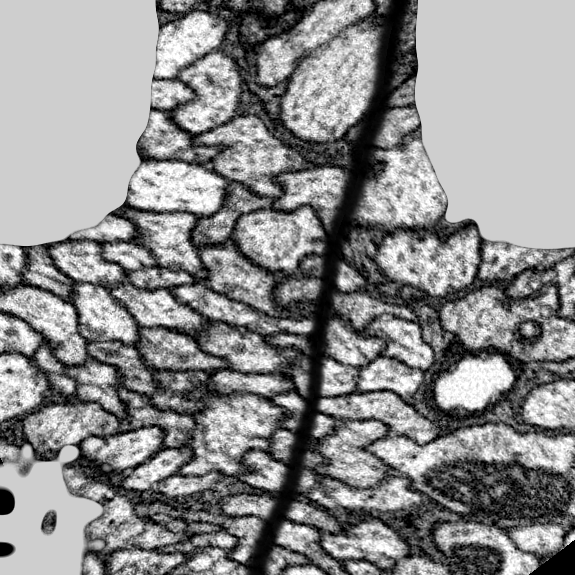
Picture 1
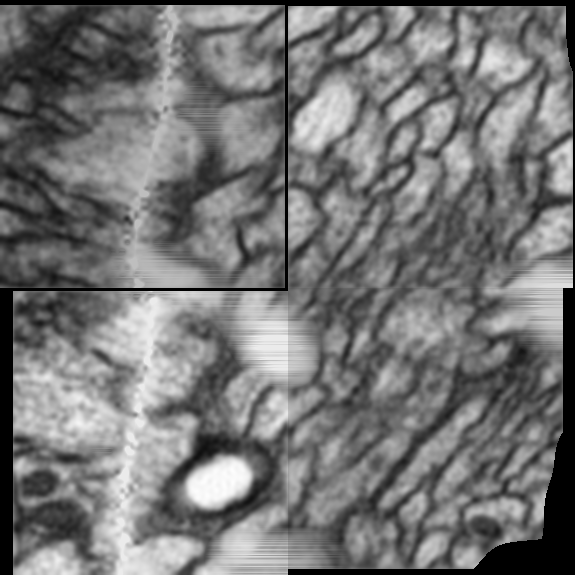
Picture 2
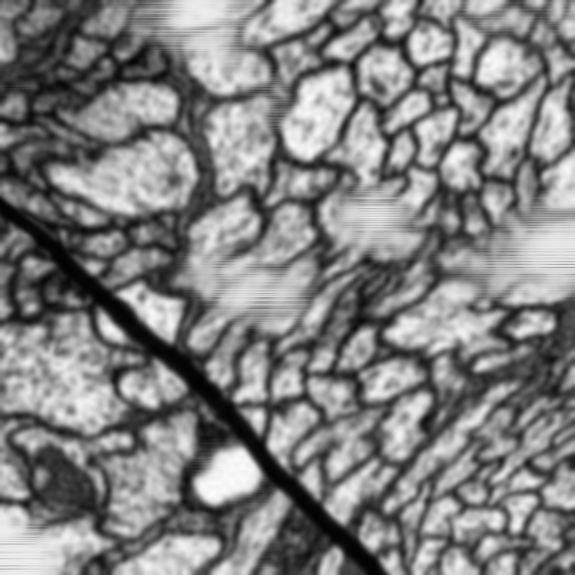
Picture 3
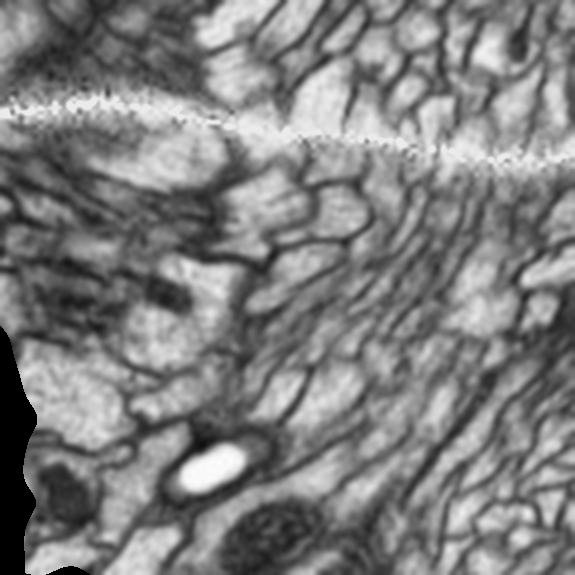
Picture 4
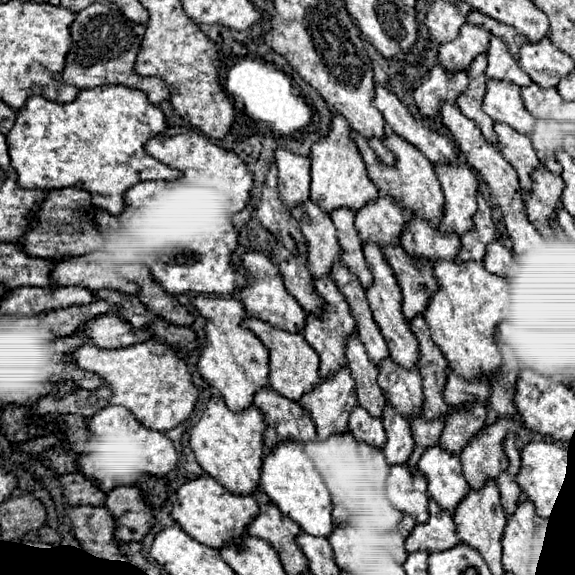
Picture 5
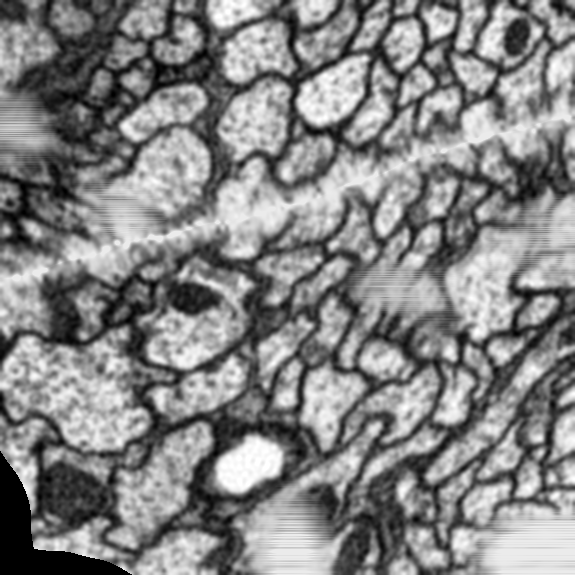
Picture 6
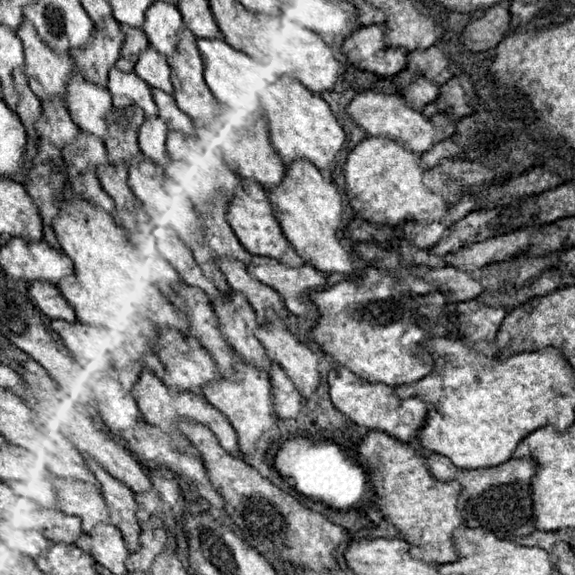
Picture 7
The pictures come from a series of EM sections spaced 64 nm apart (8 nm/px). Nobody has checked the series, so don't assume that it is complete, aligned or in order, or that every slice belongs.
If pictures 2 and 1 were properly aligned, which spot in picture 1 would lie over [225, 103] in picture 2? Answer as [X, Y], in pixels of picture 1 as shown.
[239, 117]

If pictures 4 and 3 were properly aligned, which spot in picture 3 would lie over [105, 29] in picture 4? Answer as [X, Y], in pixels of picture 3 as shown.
[84, 40]

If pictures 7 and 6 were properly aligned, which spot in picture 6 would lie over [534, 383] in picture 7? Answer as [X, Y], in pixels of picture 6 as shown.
[44, 371]

